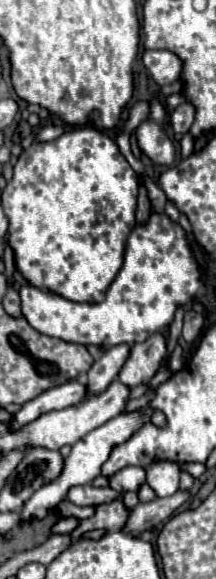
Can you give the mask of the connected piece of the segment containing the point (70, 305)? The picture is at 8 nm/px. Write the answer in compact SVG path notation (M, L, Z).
M152 213L146 225L138 225L132 231L124 265L108 287L108 297L102 303L74 303L32 285L20 287L20 299L22 315L40 333L80 345L114 347L120 343L132 345L146 341L152 333L170 325L176 307L184 305L200 287L198 263L194 261L182 227L172 223L164 213Z

